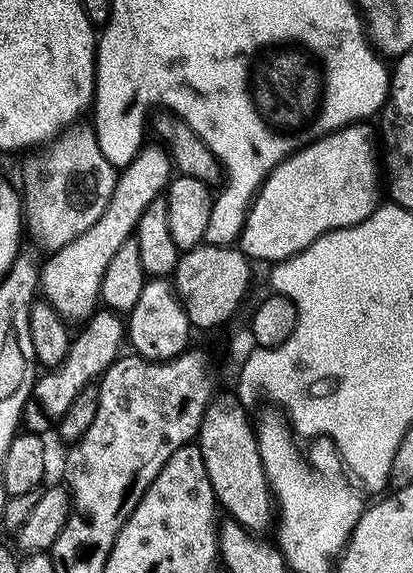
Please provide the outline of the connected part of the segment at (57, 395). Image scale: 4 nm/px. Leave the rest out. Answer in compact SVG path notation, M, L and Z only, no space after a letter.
M104 308L98 309L90 318L86 318L78 330L81 331L72 335L66 358L57 367L46 369L33 385L33 390L21 414L24 429L30 434L48 435L48 430L52 431L71 407L75 396L85 386L100 379L105 369L119 357L122 353L121 341L123 344L127 338L126 323L122 315L116 310Z

